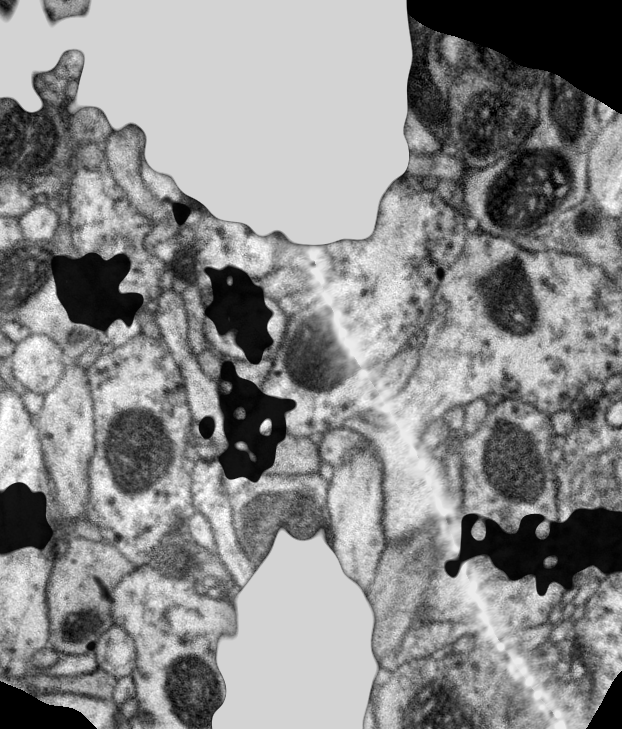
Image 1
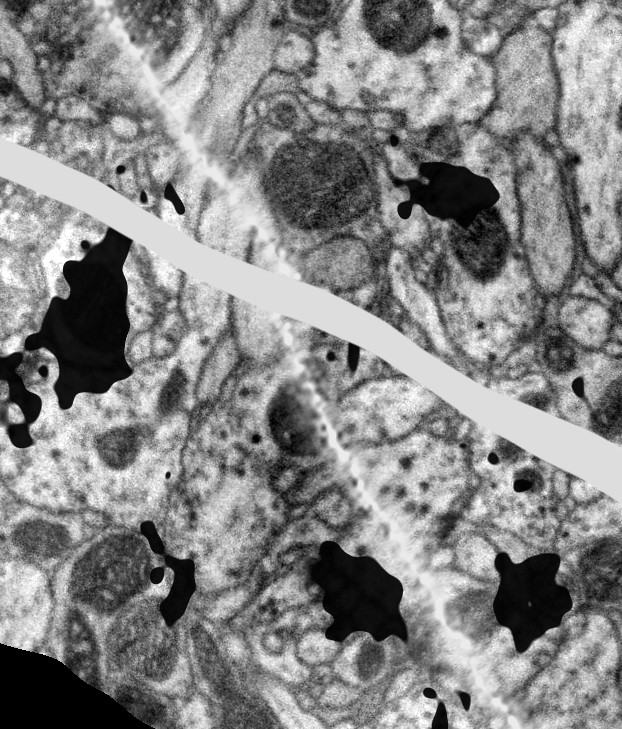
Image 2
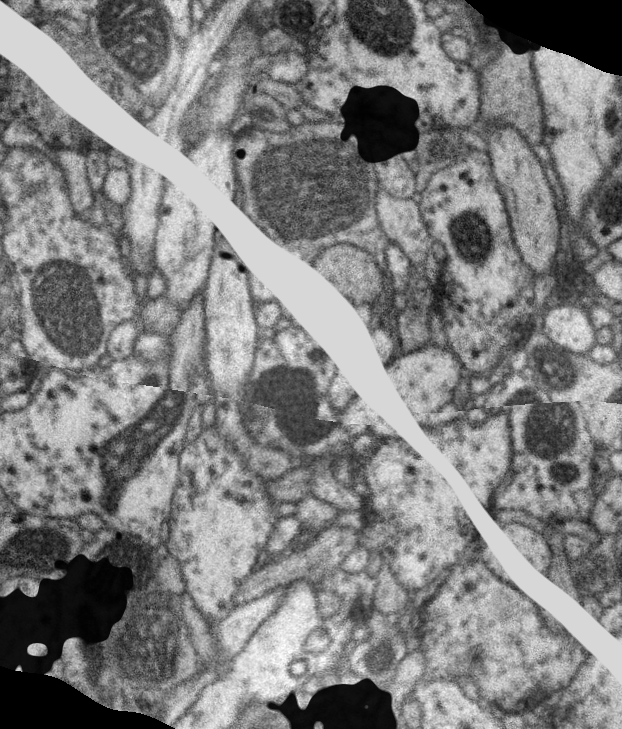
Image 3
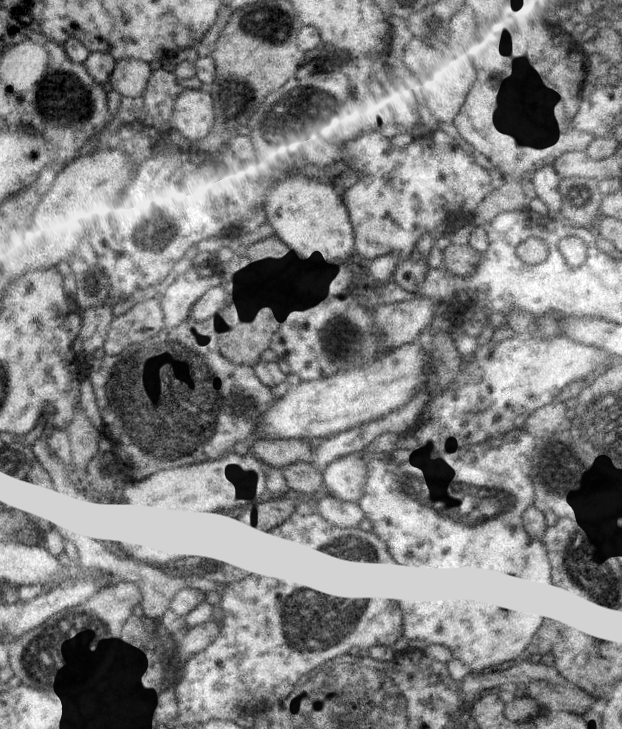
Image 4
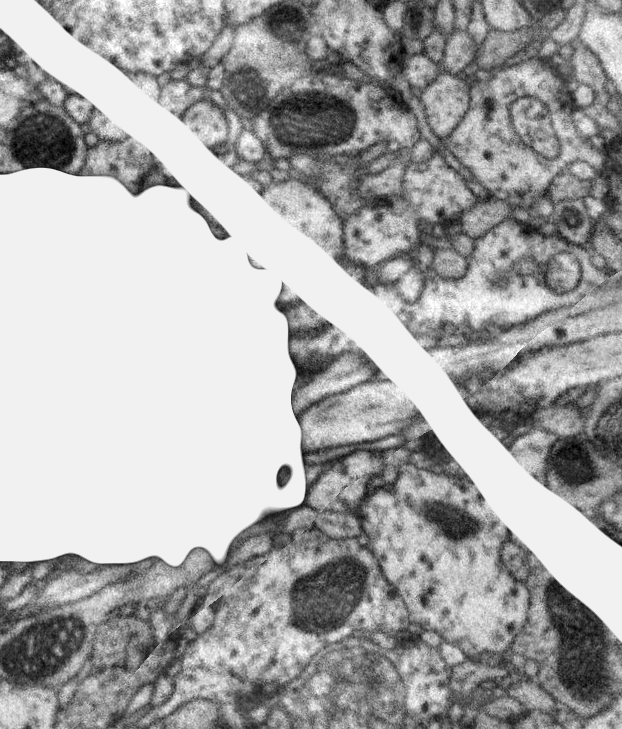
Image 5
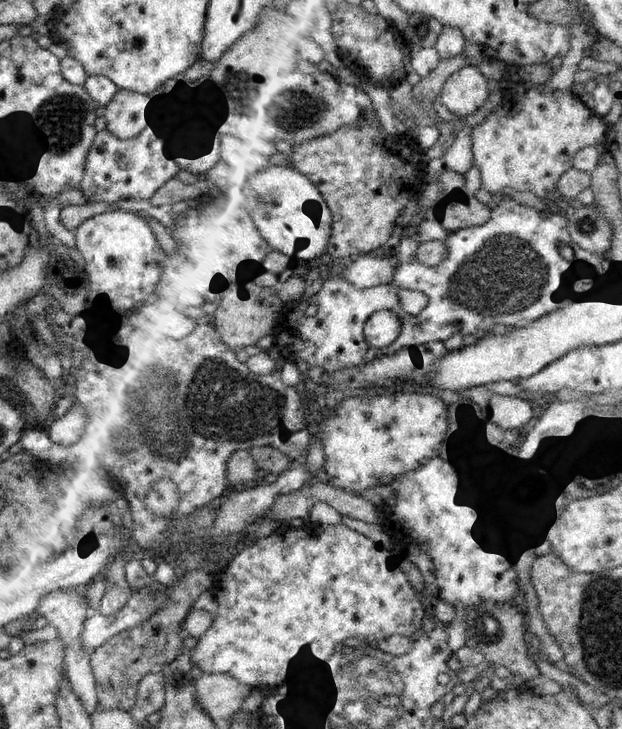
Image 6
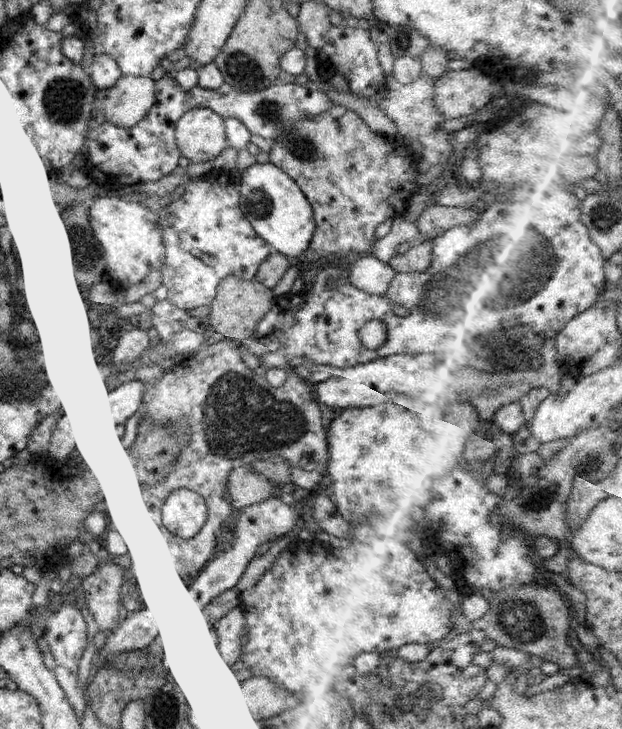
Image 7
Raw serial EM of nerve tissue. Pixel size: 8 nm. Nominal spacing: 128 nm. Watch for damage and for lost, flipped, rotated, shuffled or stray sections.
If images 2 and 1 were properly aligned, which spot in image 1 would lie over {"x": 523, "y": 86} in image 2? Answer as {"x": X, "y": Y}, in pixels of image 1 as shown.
{"x": 82, "y": 595}

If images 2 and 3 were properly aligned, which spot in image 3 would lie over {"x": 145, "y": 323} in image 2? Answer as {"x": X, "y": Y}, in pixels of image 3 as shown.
{"x": 119, "y": 317}

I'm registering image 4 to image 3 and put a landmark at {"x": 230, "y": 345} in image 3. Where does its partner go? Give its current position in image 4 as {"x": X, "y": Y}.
{"x": 309, "y": 409}

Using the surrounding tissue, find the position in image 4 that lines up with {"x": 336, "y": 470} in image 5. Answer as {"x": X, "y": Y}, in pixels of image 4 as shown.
{"x": 361, "y": 445}

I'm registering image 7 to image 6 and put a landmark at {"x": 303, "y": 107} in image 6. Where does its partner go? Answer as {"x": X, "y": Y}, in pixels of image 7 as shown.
{"x": 288, "y": 116}

